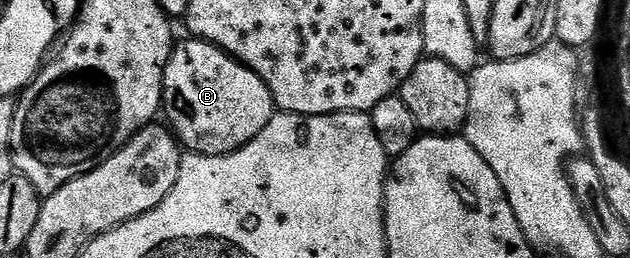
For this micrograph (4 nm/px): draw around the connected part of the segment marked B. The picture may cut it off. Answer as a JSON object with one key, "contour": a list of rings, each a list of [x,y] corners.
{"contour":[[[197,38],[175,43],[164,70],[162,107],[179,145],[199,156],[239,152],[276,114],[268,86],[248,65]]]}

